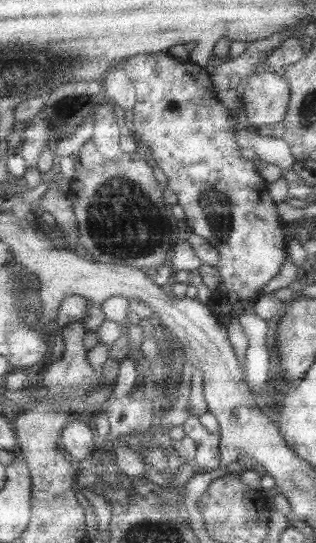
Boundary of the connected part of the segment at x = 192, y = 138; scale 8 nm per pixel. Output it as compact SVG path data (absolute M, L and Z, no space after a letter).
M157 53L157 55L137 55L137 57L129 57L129 61L123 61L123 73L129 75L129 81L135 89L135 105L133 105L133 135L135 135L135 143L139 147L143 147L143 153L145 155L151 155L157 169L165 175L167 179L167 187L169 191L173 191L177 195L177 205L181 205L181 211L185 215L185 225L191 229L191 235L197 235L197 237L203 237L211 247L217 249L217 263L215 263L215 269L217 269L217 275L219 275L219 289L217 289L217 295L211 297L211 303L207 305L215 319L225 327L229 329L229 323L237 321L237 313L241 313L243 309L249 309L253 307L253 303L257 301L257 297L263 293L263 287L277 275L281 263L285 263L285 255L287 255L287 243L283 241L285 233L283 233L283 221L279 219L277 215L277 209L275 209L275 201L271 201L269 197L269 185L259 177L259 171L255 169L255 163L253 161L243 161L239 157L239 147L235 143L235 135L233 135L233 125L231 125L231 117L229 117L229 111L217 103L215 99L215 91L211 87L211 81L209 81L209 73L205 69L201 69L201 65L193 65L193 63L181 63L181 61L175 61L177 57L173 57L171 53Z

